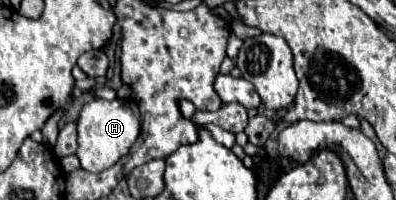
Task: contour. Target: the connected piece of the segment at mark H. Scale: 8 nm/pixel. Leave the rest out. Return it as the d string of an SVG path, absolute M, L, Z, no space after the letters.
M94 99L82 107L78 117L78 151L76 157L82 169L90 173L100 173L112 167L120 157L124 157L140 135L140 111L134 99Z

